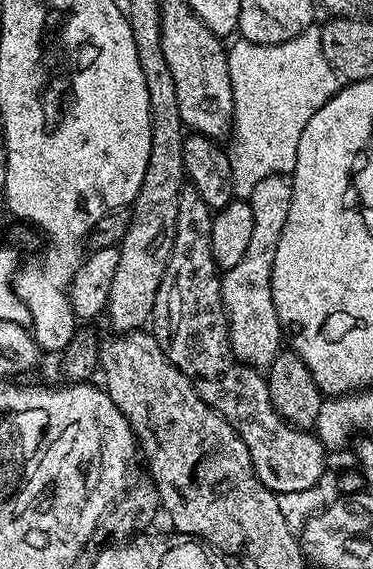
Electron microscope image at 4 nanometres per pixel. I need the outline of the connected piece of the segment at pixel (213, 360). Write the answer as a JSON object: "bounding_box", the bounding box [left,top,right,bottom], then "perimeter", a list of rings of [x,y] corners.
{"bounding_box":[150,189,326,493],"perimeter":[[[186,189],[178,201],[178,225],[174,225],[174,245],[162,285],[158,285],[158,297],[154,301],[150,320],[151,334],[156,336],[162,353],[185,375],[191,377],[196,392],[213,407],[242,437],[246,449],[250,449],[250,461],[266,489],[282,493],[298,493],[298,489],[310,489],[321,482],[324,475],[324,455],[326,448],[311,430],[292,427],[274,409],[270,401],[267,378],[257,368],[246,367],[234,357],[232,346],[228,344],[228,314],[220,292],[221,276],[210,249],[210,229],[214,211],[202,201],[196,191]]]}

